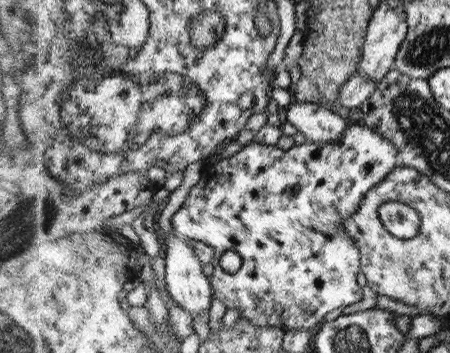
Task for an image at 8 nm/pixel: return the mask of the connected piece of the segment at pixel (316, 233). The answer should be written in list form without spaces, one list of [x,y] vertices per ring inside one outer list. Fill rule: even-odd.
[[[362,117],[356,124],[347,126],[341,134],[340,140],[329,143],[305,143],[294,145],[287,150],[278,148],[278,146],[270,146],[264,143],[254,142],[238,152],[237,155],[230,158],[222,159],[218,162],[218,166],[214,166],[214,170],[210,170],[210,174],[206,174],[206,178],[202,178],[202,182],[198,182],[198,190],[194,190],[194,194],[190,194],[188,202],[183,204],[182,208],[173,216],[172,223],[174,228],[184,236],[188,236],[193,240],[205,242],[216,249],[216,256],[213,264],[215,274],[213,275],[213,284],[215,286],[216,295],[223,300],[230,309],[237,309],[242,319],[248,319],[251,323],[258,326],[275,326],[288,329],[306,329],[312,332],[312,328],[318,326],[318,322],[332,310],[336,308],[345,308],[348,304],[354,304],[362,300],[362,288],[356,282],[356,276],[361,269],[360,254],[351,236],[343,230],[343,220],[348,219],[353,212],[358,210],[358,205],[365,198],[365,194],[374,186],[382,181],[397,169],[399,161],[399,150],[394,146],[390,139],[383,137],[373,126],[364,123]],[[234,250],[242,258],[242,267],[237,273],[226,272],[222,268],[222,256],[226,252]]]

